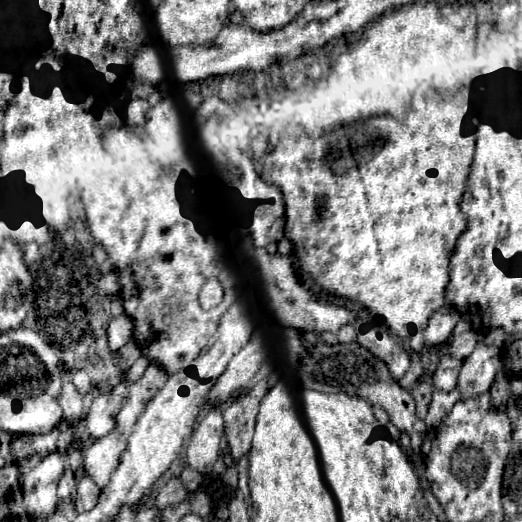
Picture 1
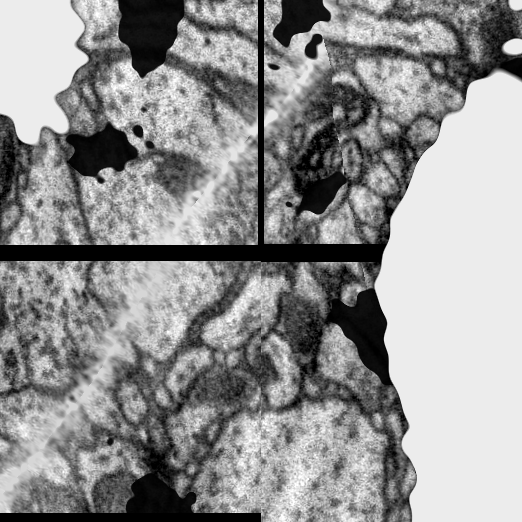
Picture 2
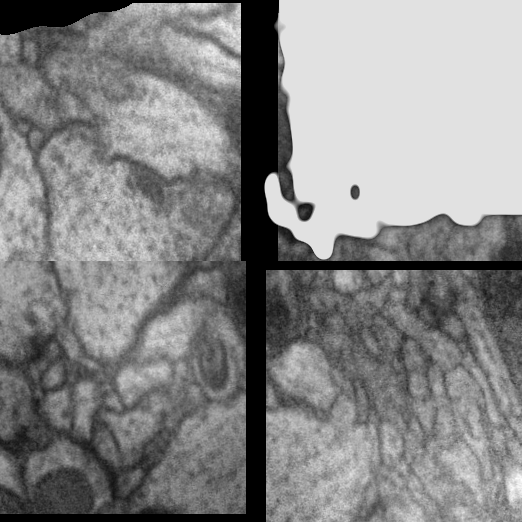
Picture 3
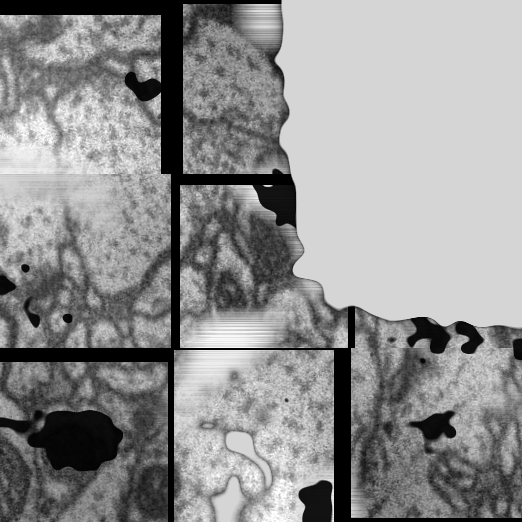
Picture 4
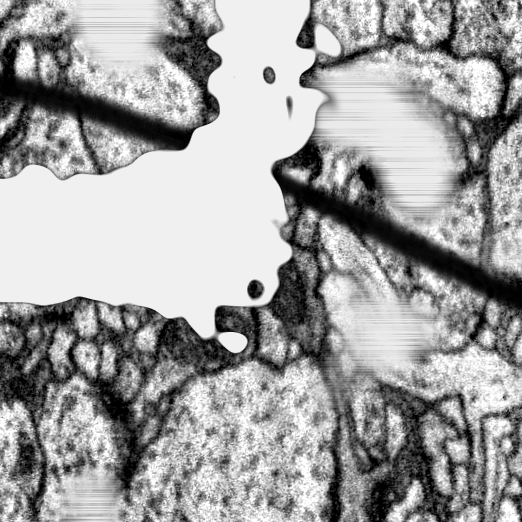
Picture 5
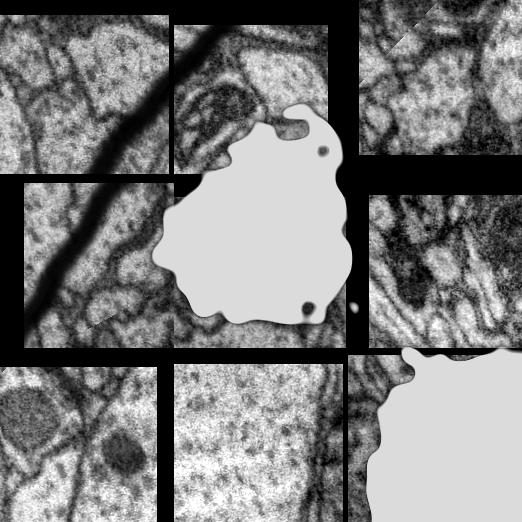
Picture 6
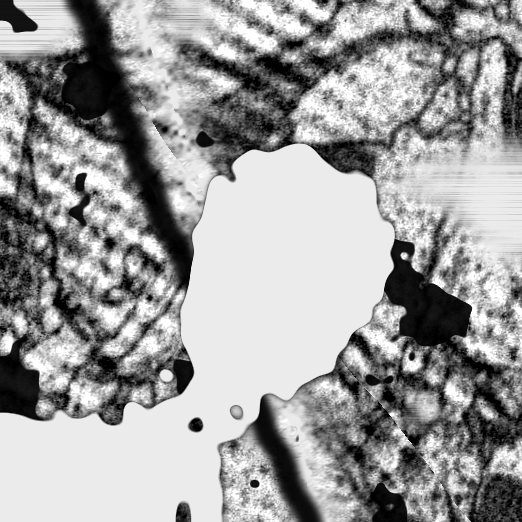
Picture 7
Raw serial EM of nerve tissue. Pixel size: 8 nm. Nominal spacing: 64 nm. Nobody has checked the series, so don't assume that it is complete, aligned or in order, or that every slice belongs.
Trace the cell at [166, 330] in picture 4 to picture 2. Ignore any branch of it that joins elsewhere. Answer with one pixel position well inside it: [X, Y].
[190, 363]

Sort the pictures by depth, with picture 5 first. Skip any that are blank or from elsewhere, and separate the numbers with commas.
5, 7, 1, 2, 6, 3, 4

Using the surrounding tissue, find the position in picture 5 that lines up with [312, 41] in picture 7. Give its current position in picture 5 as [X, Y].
[201, 29]

